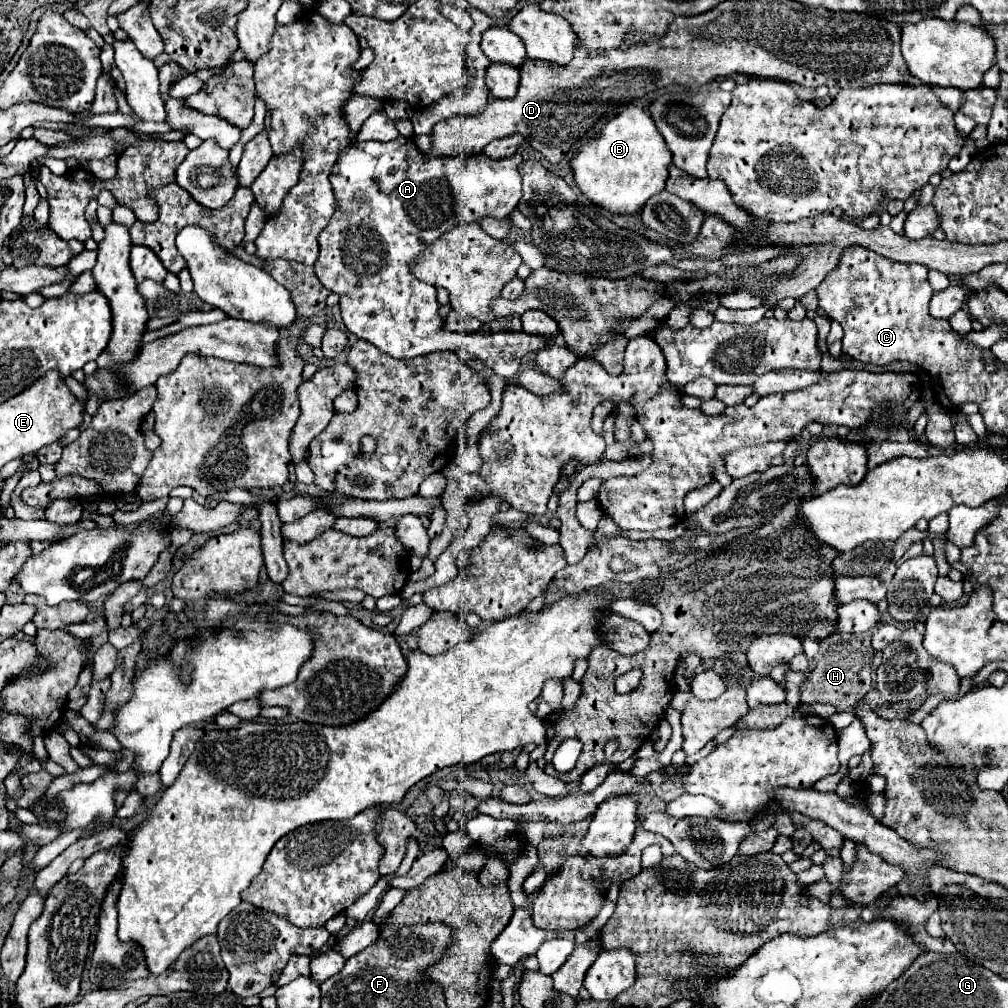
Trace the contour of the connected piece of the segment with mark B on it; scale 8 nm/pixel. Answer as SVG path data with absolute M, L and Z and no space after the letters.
M628 108L614 116L570 162L580 192L600 208L622 216L638 214L654 194L664 190L670 164L670 150L662 134L654 128L650 114L640 108Z

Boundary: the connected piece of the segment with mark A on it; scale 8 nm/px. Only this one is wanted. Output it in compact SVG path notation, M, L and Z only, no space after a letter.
M398 136L396 140L392 142L354 142L350 148L344 148L332 168L332 174L330 174L330 180L332 180L332 188L334 188L334 196L336 196L336 204L338 204L338 210L336 214L332 216L330 224L324 228L324 232L320 234L318 242L320 242L320 256L314 264L314 270L316 270L316 276L320 278L322 286L326 286L330 292L338 294L340 296L340 308L342 308L342 320L346 324L346 328L362 338L362 340L368 340L370 344L374 344L378 350L390 354L392 358L416 358L416 356L426 356L426 354L432 354L432 352L438 352L438 350L466 350L470 356L476 356L480 358L486 366L490 366L494 370L494 374L506 378L506 380L512 380L520 368L520 360L522 356L526 356L528 352L538 352L542 350L552 338L544 338L544 336L534 336L534 334L526 334L526 332L496 332L496 334L462 334L462 332L446 332L444 330L444 320L440 316L440 304L438 304L438 298L436 298L436 288L430 286L430 284L424 284L422 280L418 280L412 272L410 272L410 264L414 264L418 260L418 256L432 244L438 240L438 236L446 234L448 230L452 230L454 226L458 226L460 222L478 222L486 216L490 218L496 218L496 220L506 220L512 210L518 206L520 198L522 198L522 178L518 174L518 166L522 162L522 156L520 154L514 154L510 158L502 158L502 160L490 160L486 154L474 154L474 156L430 156L428 160L422 156L422 152L418 150L418 146L414 144L412 138L404 138L404 136Z

